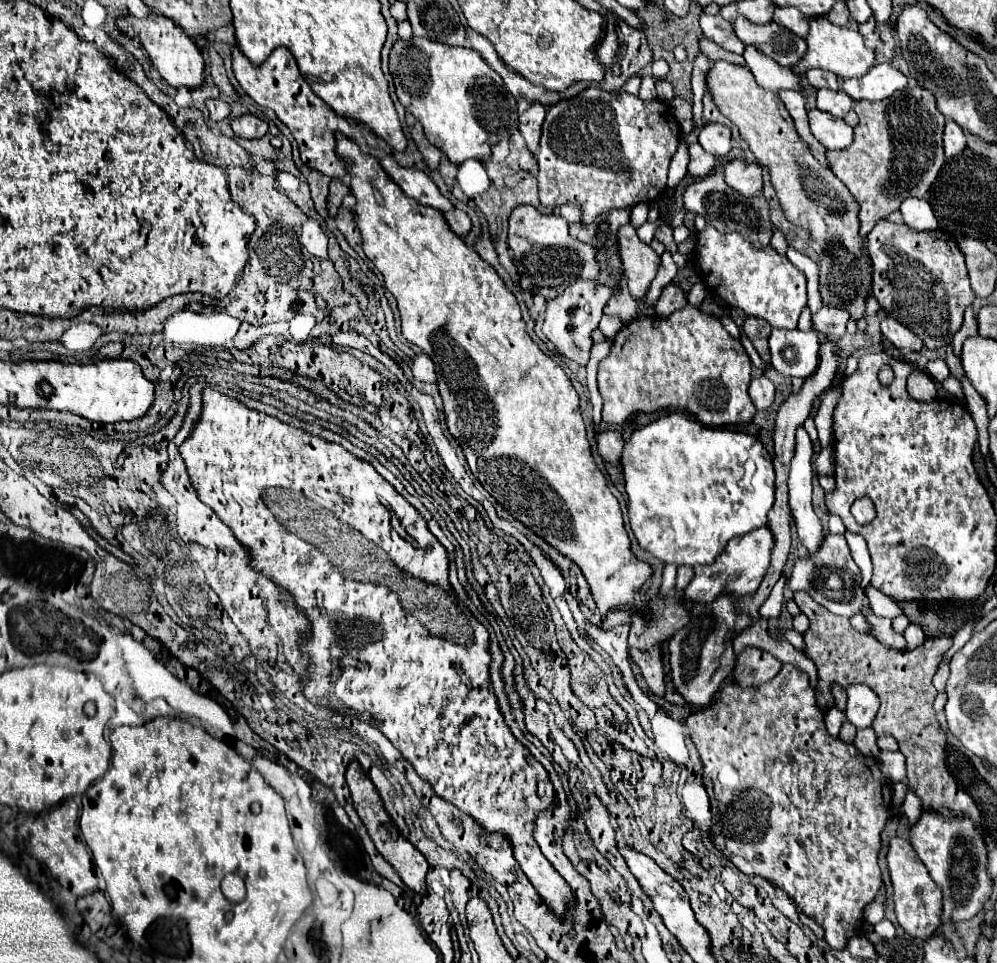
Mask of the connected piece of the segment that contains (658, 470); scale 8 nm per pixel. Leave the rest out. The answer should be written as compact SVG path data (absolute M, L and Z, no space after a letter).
M669 414L665 418L659 418L639 430L635 430L631 434L631 438L625 442L623 446L623 474L625 474L625 490L629 496L629 520L631 520L631 528L635 532L635 538L639 542L639 546L651 554L655 554L657 558L661 558L663 562L671 562L671 564L689 564L689 566L697 566L697 564L711 564L721 552L723 546L733 538L733 536L741 536L747 534L755 528L761 528L767 524L767 512L773 506L775 500L775 472L773 472L773 462L771 456L767 454L767 450L763 448L763 444L755 438L749 436L745 432L733 432L733 430L725 430L725 428L711 428L711 426L703 426L697 420L691 420L683 414Z

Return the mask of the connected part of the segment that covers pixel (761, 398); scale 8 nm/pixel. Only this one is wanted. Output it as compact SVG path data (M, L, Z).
M759 376L759 378L753 378L751 384L749 384L749 396L755 404L757 410L767 410L771 404L773 404L773 396L775 396L775 386L769 378L765 376Z

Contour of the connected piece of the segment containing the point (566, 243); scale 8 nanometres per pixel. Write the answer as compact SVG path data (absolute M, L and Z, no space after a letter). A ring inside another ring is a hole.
M517 206L509 214L509 236L507 244L513 252L517 266L521 268L521 288L523 290L537 290L545 300L555 298L567 286L577 280L593 280L599 274L595 262L595 248L589 244L579 242L577 238L569 236L569 224L563 216L557 214L541 214L533 206ZM537 254L535 260L529 256Z

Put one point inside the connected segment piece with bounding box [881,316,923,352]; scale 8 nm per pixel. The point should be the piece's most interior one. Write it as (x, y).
(897, 334)

